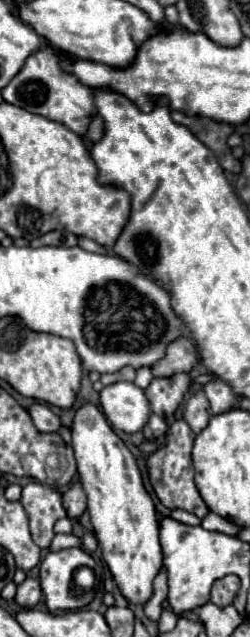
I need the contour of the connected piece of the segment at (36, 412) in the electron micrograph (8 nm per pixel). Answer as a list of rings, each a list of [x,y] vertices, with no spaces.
[[[33,405],[29,413],[41,433],[57,433],[61,429],[61,419],[47,405]]]

